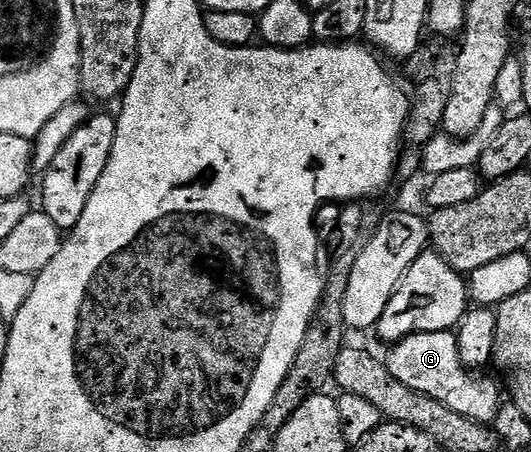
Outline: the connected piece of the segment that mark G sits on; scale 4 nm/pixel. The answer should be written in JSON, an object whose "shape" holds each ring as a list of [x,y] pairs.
{"shape":[[[437,330],[408,334],[393,343],[389,350],[390,355],[385,355],[384,361],[388,372],[392,372],[400,384],[408,384],[408,388],[444,404],[444,408],[452,408],[452,412],[460,412],[460,416],[468,420],[493,423],[498,414],[498,386],[490,378],[481,378],[481,373],[466,369],[460,360],[457,333]]]}

